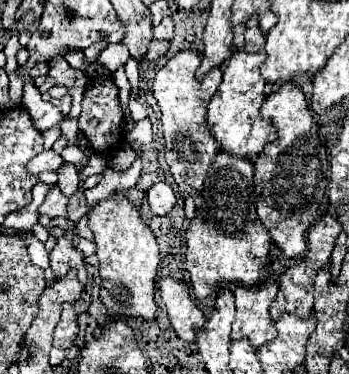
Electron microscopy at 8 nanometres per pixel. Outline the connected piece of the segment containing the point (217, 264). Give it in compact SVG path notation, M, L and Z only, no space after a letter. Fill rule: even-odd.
M220 152L212 170L208 170L202 196L204 212L198 212L188 228L186 250L186 268L196 298L206 300L222 286L222 280L240 280L248 288L258 286L262 270L268 264L270 236L256 216L252 162Z

